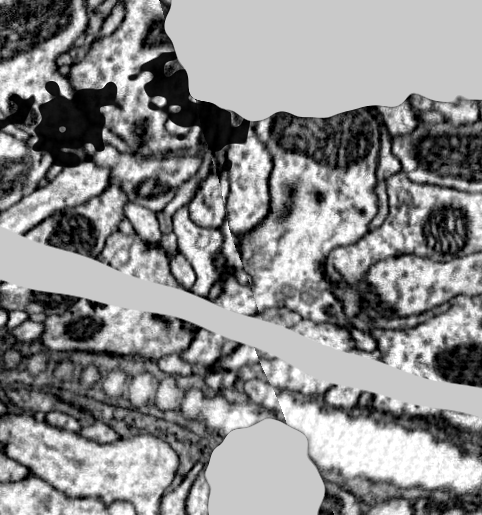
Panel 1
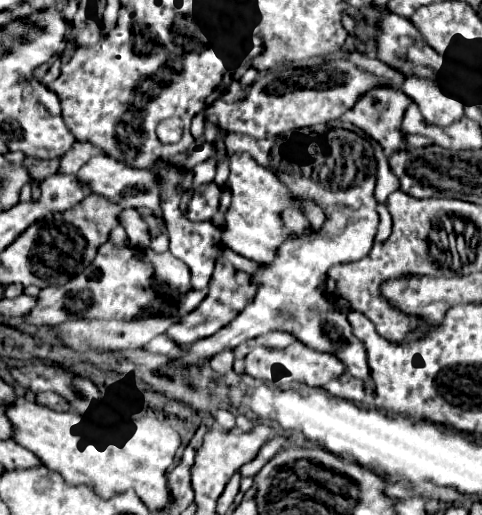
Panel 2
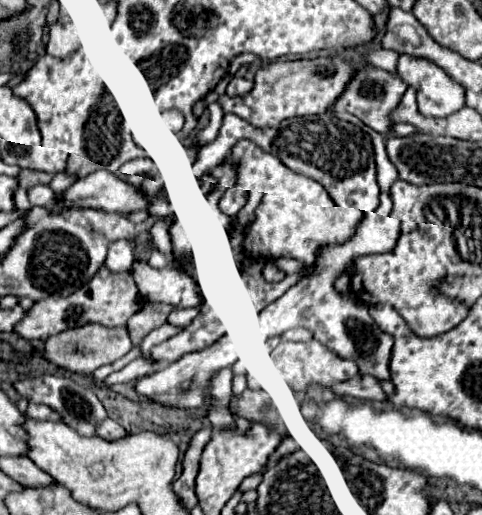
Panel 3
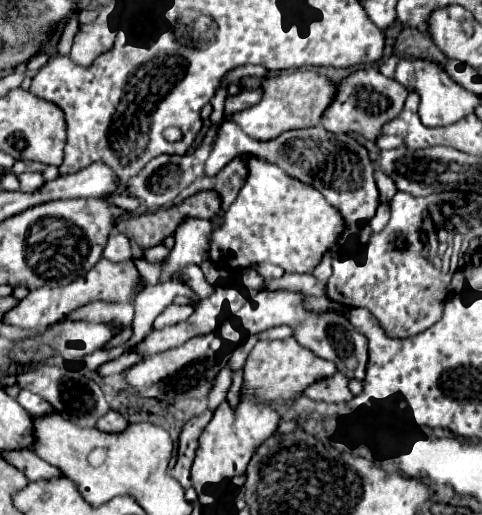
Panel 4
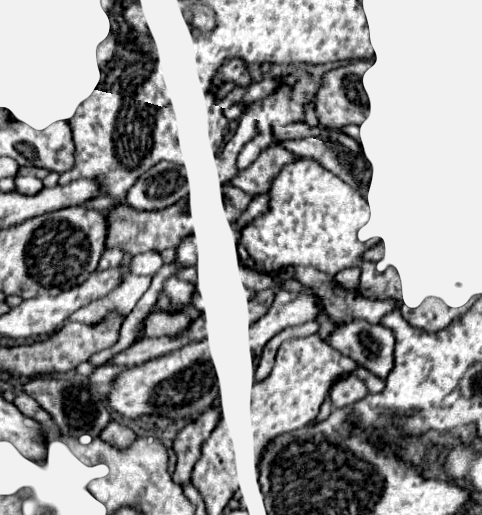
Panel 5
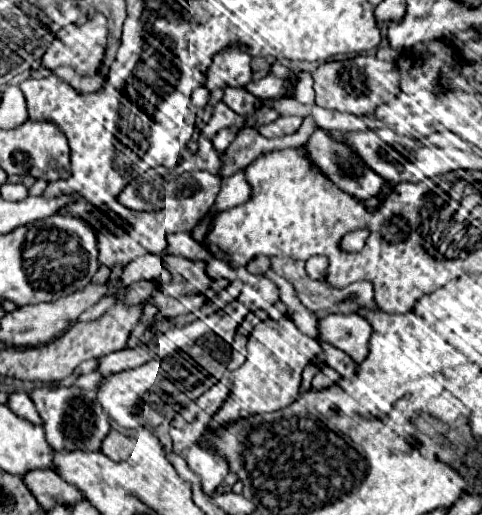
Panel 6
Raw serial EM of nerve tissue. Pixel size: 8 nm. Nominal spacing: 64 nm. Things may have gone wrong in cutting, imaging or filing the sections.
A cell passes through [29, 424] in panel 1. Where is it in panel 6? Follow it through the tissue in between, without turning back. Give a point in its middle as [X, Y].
[136, 465]

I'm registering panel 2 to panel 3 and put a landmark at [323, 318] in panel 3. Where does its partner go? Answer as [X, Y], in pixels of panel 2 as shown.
[301, 319]

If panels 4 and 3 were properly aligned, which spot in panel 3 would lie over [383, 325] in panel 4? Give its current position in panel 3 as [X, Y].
[411, 321]

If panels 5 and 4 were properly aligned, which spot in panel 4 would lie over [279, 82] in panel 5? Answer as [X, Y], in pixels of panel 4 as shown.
[279, 89]

